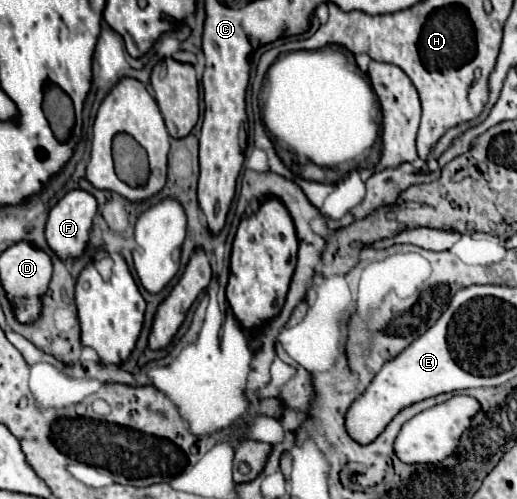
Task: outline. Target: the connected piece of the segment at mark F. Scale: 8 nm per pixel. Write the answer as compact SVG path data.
M71 189L49 211L45 235L49 247L61 257L79 257L89 241L97 201L83 189Z

